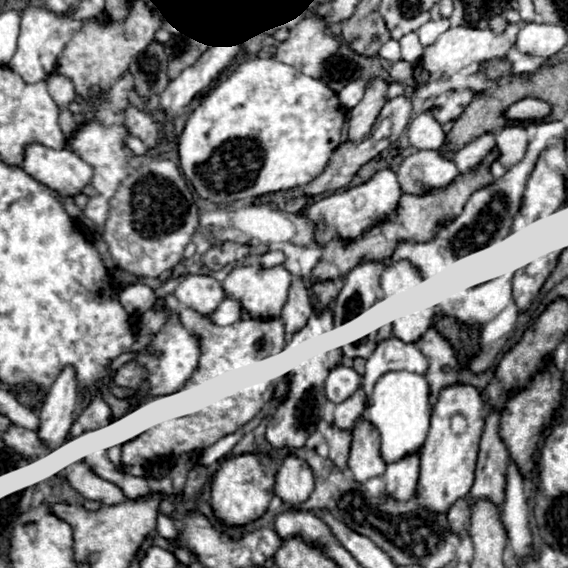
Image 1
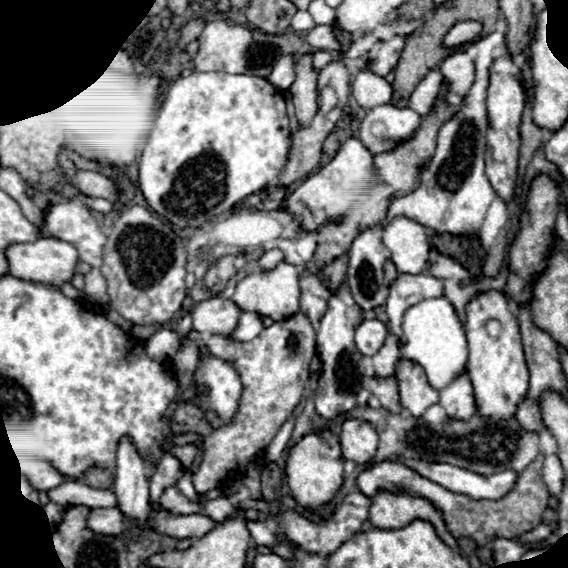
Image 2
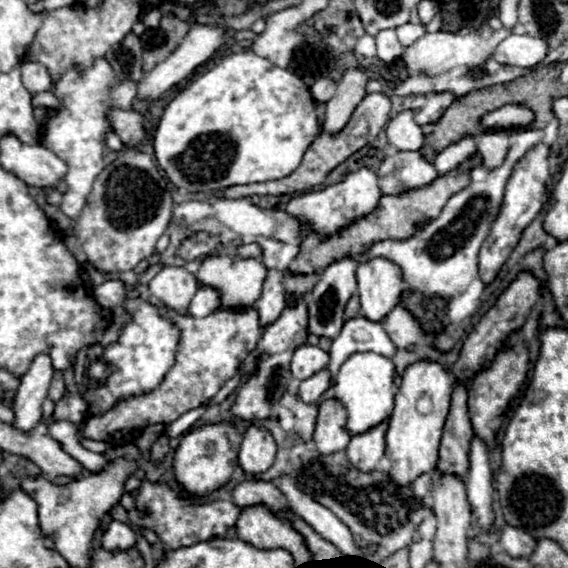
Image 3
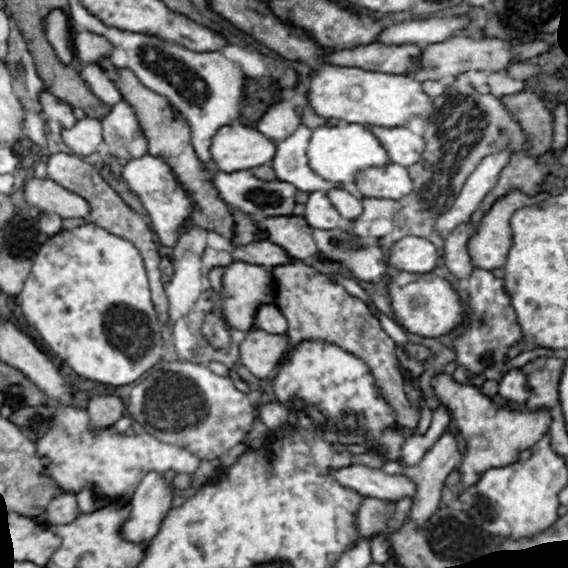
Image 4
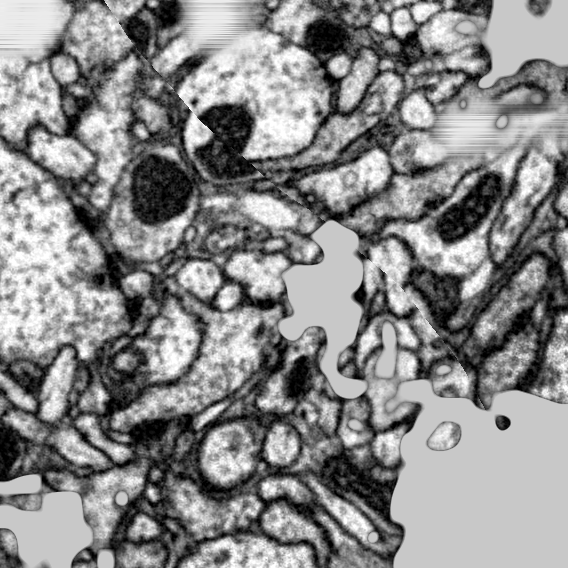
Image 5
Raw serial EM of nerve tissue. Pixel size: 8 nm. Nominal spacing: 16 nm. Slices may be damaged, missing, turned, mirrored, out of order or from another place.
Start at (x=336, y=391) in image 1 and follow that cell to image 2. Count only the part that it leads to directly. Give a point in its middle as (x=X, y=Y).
(x=371, y=337)

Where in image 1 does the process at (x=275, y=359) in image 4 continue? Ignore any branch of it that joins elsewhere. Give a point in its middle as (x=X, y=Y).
(x=203, y=293)

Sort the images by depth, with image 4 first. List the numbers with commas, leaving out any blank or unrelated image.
4, 3, 5, 1, 2

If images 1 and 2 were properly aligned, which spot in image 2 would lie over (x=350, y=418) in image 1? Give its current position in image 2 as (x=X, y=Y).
(x=390, y=363)

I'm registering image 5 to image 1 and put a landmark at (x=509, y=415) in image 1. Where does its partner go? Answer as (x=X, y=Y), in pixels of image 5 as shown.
(x=484, y=375)

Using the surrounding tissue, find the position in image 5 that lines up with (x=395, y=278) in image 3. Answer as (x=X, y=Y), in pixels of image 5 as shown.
(x=406, y=255)

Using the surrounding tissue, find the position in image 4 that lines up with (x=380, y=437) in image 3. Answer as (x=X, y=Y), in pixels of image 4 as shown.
(x=391, y=133)

